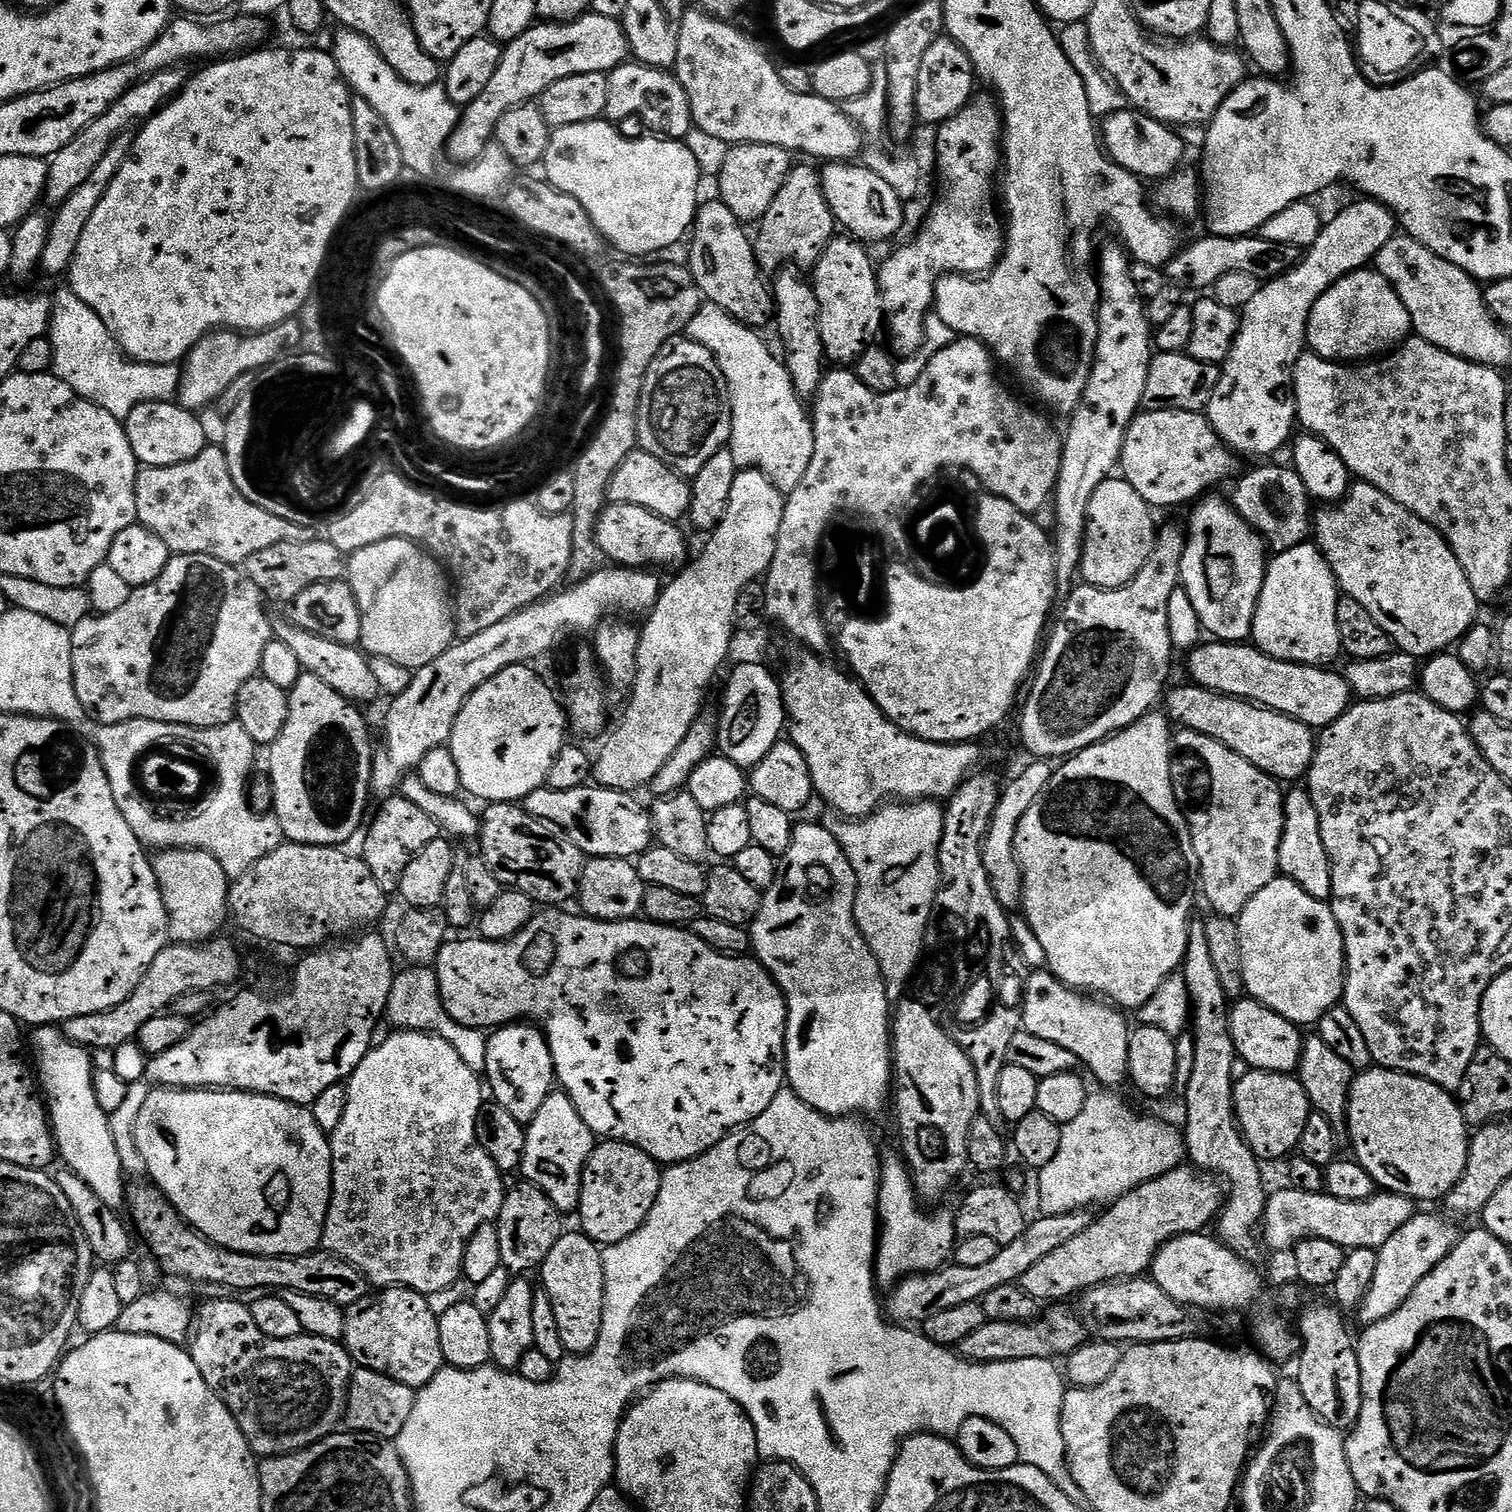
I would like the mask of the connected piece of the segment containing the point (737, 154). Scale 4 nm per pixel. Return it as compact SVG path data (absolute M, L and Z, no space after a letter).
M738 144L729 147L726 163L722 165L718 177L720 192L718 199L742 222L758 222L770 210L770 202L774 202L778 190L782 190L782 182L786 182L786 174L792 169L793 157L784 148L766 146L765 144Z

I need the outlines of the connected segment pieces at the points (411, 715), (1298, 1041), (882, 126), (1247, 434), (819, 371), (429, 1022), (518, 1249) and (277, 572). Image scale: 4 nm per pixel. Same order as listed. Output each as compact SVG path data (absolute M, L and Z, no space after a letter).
M623 566L601 567L595 572L589 572L582 580L577 580L565 592L556 590L547 598L523 608L510 618L502 618L490 630L482 630L482 634L474 634L474 638L465 640L457 639L434 662L415 669L412 674L410 686L402 690L391 701L388 708L388 717L384 720L384 745L375 749L372 758L372 792L380 798L387 798L399 789L405 776L411 770L419 769L422 758L430 754L430 750L445 747L452 739L454 722L462 710L462 706L468 701L468 695L481 688L491 676L497 676L502 670L506 670L515 664L527 665L529 662L536 662L539 656L547 654L551 648L559 646L563 640L571 636L584 636L595 633L601 624L605 623L607 614L611 608L621 608L624 612L641 612L647 614L658 602L662 591L662 580L655 576L657 573L643 568L625 568Z
M1240 998L1231 1005L1230 1015L1232 1017L1232 1037L1236 1047L1236 1055L1248 1063L1249 1069L1257 1072L1287 1072L1295 1073L1300 1066L1300 1055L1305 1037L1300 1036L1301 1029L1295 1024L1291 1024L1282 1014L1267 1008L1265 1004L1251 998Z
M883 62L872 65L872 78L869 90L858 99L845 100L842 107L844 113L860 128L862 140L860 162L865 168L874 171L880 178L885 179L900 200L907 201L922 190L922 168L912 156L892 156L894 147L891 135L887 130L888 122L889 79Z
M1371 198L1356 199L1360 200L1346 205L1321 227L1300 263L1273 280L1263 281L1258 294L1240 312L1240 329L1220 369L1206 415L1216 433L1241 457L1275 457L1272 455L1293 439L1292 427L1298 424L1294 366L1306 350L1307 322L1315 303L1342 277L1367 269L1378 250L1397 235L1396 217L1387 206Z
M795 266L781 268L775 273L773 280L776 281L771 281L770 291L774 301L774 328L776 324L780 331L780 340L784 343L784 368L790 374L794 390L800 395L800 399L808 402L815 397L826 371L818 298L805 273Z
M404 966L392 977L390 986L390 998L388 999L388 1011L386 1020L393 1029L406 1032L435 1032L436 1035L446 1038L454 1050L470 1066L470 1070L483 1073L486 1066L486 1046L488 1036L481 1029L462 1026L462 1022L454 1022L450 1014L444 1009L442 994L438 990L438 978L436 969L432 966Z
M519 1183L505 1191L502 1210L494 1221L494 1227L498 1234L498 1246L502 1250L501 1265L511 1274L532 1274L546 1262L546 1254L554 1250L554 1242L564 1235L565 1217L538 1185Z
M317 538L310 542L282 542L278 546L270 546L267 550L258 550L246 565L248 579L258 586L269 601L285 600L291 602L306 590L306 586L314 586L314 582L339 580L346 572L345 553L334 546L327 538Z

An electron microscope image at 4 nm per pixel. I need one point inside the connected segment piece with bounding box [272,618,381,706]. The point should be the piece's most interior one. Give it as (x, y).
(344, 667)

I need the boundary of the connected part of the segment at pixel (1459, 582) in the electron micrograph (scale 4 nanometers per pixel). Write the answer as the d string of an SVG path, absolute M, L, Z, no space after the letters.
M1353 483L1347 496L1335 507L1317 507L1314 512L1314 543L1328 559L1341 593L1354 598L1354 602L1362 602L1370 618L1390 634L1393 645L1401 652L1409 652L1417 658L1447 652L1459 644L1461 637L1477 623L1476 611L1482 608L1481 601L1477 600L1466 578L1466 570L1462 570L1442 533L1374 486Z

